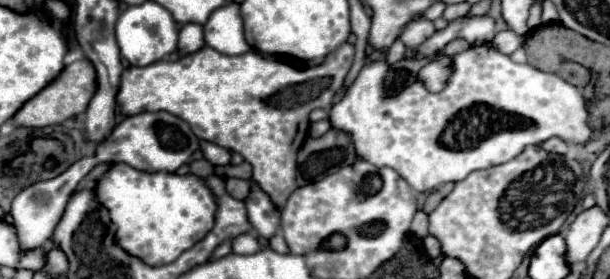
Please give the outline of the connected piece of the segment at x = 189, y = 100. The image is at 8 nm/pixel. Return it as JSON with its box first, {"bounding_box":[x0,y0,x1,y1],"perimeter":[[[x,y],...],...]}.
{"bounding_box":[117,42,353,210],"perimeter":[[[345,42],[339,46],[333,54],[325,56],[319,66],[307,66],[307,68],[295,68],[287,62],[281,62],[277,58],[261,56],[259,52],[245,52],[239,56],[227,56],[221,54],[209,46],[199,48],[197,52],[185,54],[179,60],[161,60],[145,68],[129,66],[121,74],[121,84],[117,92],[117,110],[123,116],[135,116],[141,112],[169,112],[177,118],[183,118],[193,134],[199,140],[223,146],[231,152],[239,152],[251,166],[253,176],[251,180],[259,184],[259,188],[271,198],[271,202],[281,210],[291,196],[295,186],[295,164],[297,164],[297,150],[299,144],[307,140],[309,132],[309,114],[315,108],[329,110],[335,92],[341,88],[351,64],[353,64],[353,46]]]}

